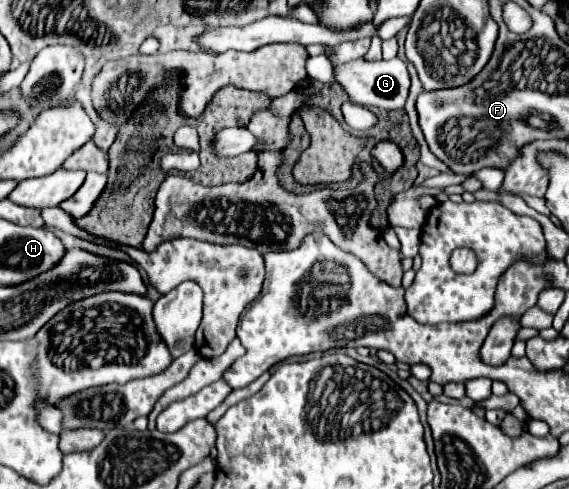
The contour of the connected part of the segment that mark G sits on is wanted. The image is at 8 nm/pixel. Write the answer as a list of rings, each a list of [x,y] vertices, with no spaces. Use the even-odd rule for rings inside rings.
[[[356,58],[350,62],[332,64],[332,68],[334,68],[336,82],[346,91],[351,102],[362,106],[378,106],[384,110],[404,108],[404,102],[408,98],[408,88],[410,88],[410,76],[408,76],[406,64],[400,58],[378,60],[378,62]]]

